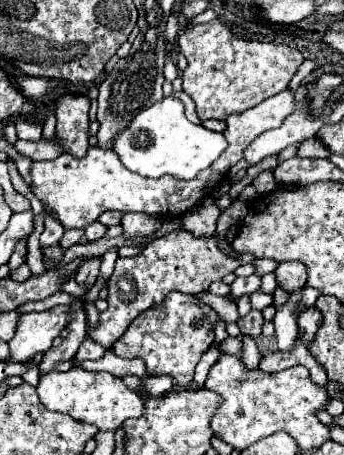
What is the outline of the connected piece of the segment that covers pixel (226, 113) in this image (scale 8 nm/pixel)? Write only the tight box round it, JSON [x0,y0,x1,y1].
[178,19,304,121]

